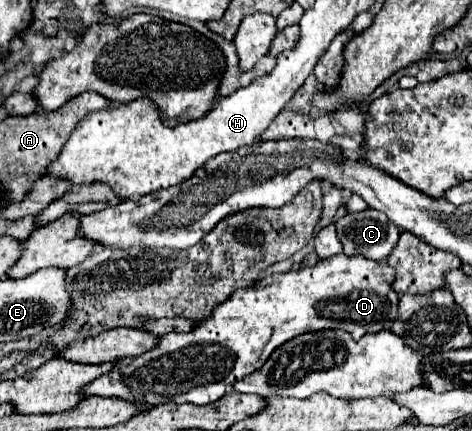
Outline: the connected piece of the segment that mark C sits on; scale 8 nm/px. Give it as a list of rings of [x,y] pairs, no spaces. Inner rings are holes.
[[[376,209],[348,213],[336,221],[336,231],[346,255],[360,253],[378,261],[392,253],[400,237],[398,225]]]

